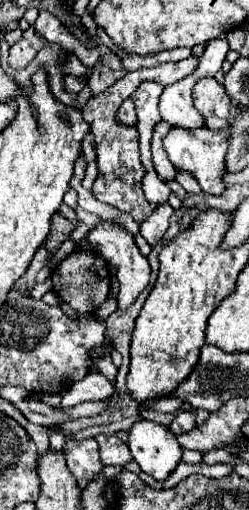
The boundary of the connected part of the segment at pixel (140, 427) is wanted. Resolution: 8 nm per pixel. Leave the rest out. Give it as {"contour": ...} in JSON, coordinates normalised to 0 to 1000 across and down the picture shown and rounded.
{"contour":[[[554,824],[514,851],[514,878],[578,929],[659,945],[731,906],[731,878],[675,835]]]}

